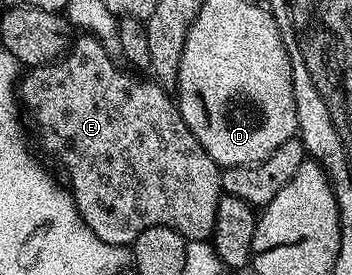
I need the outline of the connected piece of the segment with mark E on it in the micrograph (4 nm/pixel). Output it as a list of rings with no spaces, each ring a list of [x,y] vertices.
[[[83,32],[72,41],[66,51],[59,55],[54,62],[46,62],[43,66],[32,66],[22,75],[17,86],[17,97],[24,107],[31,109],[31,118],[35,121],[35,126],[39,129],[39,142],[43,145],[43,150],[53,157],[59,158],[61,165],[67,169],[67,182],[71,199],[75,202],[77,212],[85,220],[85,224],[105,244],[114,246],[130,247],[139,233],[154,225],[165,225],[175,229],[181,237],[190,240],[192,243],[202,243],[210,239],[211,233],[215,230],[215,217],[217,216],[217,204],[221,197],[221,187],[219,185],[219,175],[221,168],[201,148],[197,136],[189,132],[185,120],[181,116],[176,99],[166,94],[162,85],[156,84],[150,77],[138,78],[138,73],[130,69],[122,70],[116,59],[110,58],[94,35]]]

